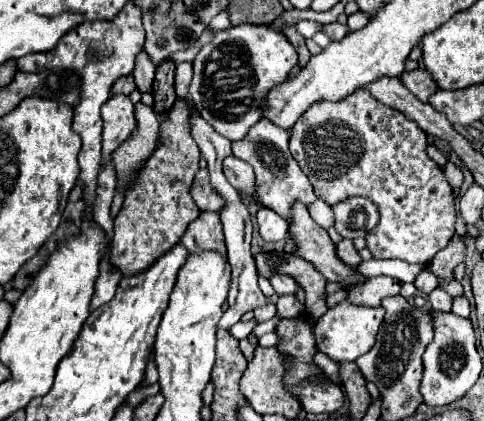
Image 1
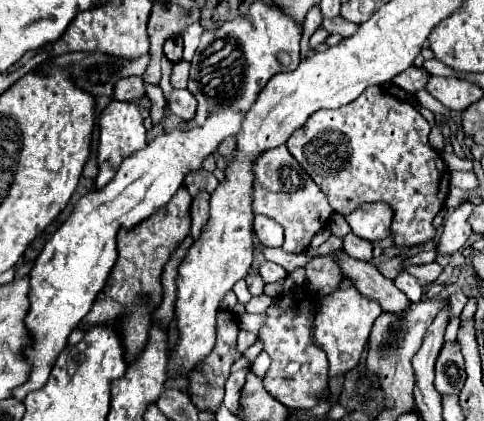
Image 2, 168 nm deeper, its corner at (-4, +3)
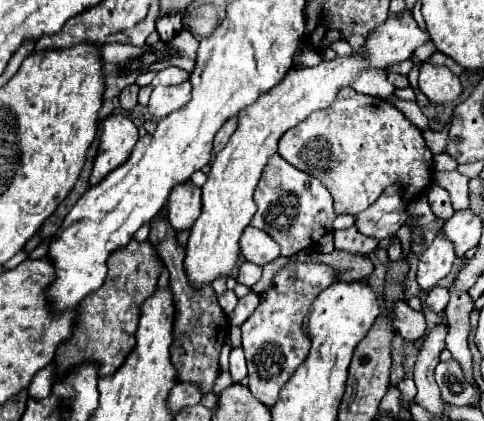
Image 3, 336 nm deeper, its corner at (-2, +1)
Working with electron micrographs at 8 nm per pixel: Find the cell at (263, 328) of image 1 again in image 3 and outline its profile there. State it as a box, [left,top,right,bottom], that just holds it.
[230,347,246,383]

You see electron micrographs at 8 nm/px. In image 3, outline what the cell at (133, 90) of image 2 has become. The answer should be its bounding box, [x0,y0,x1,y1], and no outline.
[120,85,138,111]

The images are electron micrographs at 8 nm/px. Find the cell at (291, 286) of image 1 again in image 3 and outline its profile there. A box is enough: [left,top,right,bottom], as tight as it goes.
[236,261,262,287]

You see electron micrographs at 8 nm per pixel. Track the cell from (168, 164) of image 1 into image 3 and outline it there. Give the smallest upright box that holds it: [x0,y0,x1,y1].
[54,241,162,379]

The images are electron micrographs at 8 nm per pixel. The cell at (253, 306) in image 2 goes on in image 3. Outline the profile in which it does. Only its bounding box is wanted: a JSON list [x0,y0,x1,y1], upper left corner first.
[228,291,260,325]

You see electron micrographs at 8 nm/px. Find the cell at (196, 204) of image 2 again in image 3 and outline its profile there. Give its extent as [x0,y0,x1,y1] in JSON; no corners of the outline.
[166,181,202,231]

